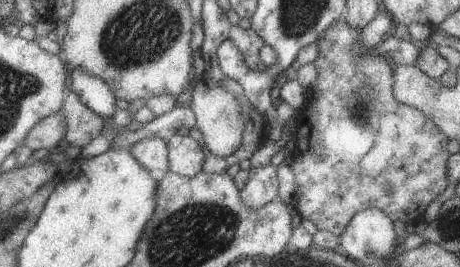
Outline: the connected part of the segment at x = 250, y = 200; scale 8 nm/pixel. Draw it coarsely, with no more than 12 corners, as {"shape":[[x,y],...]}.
{"shape":[[276,166],[248,170],[241,202],[257,210],[278,193]]}

